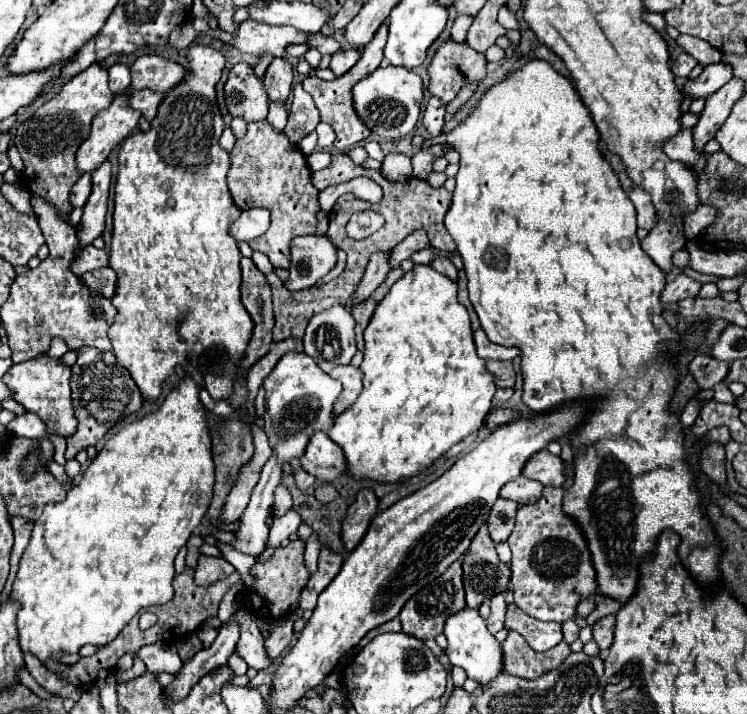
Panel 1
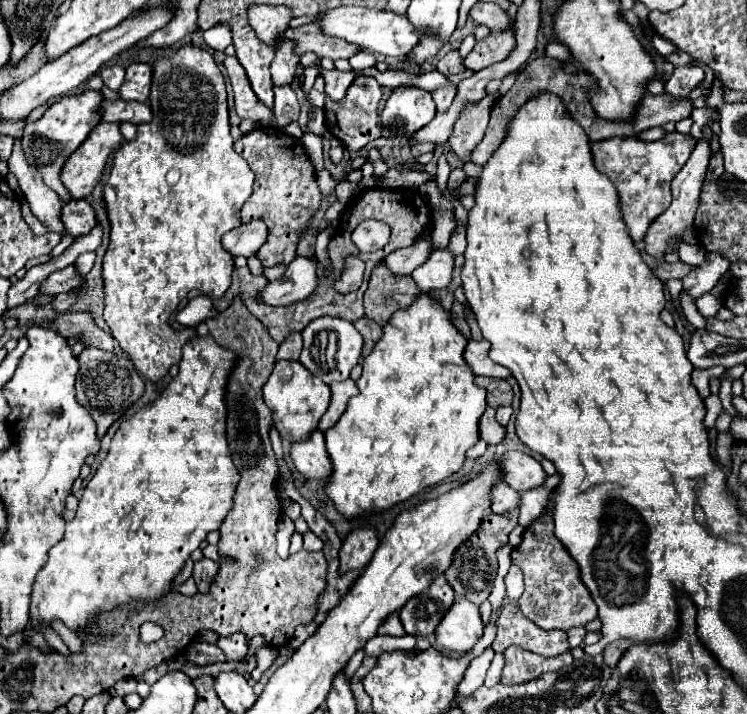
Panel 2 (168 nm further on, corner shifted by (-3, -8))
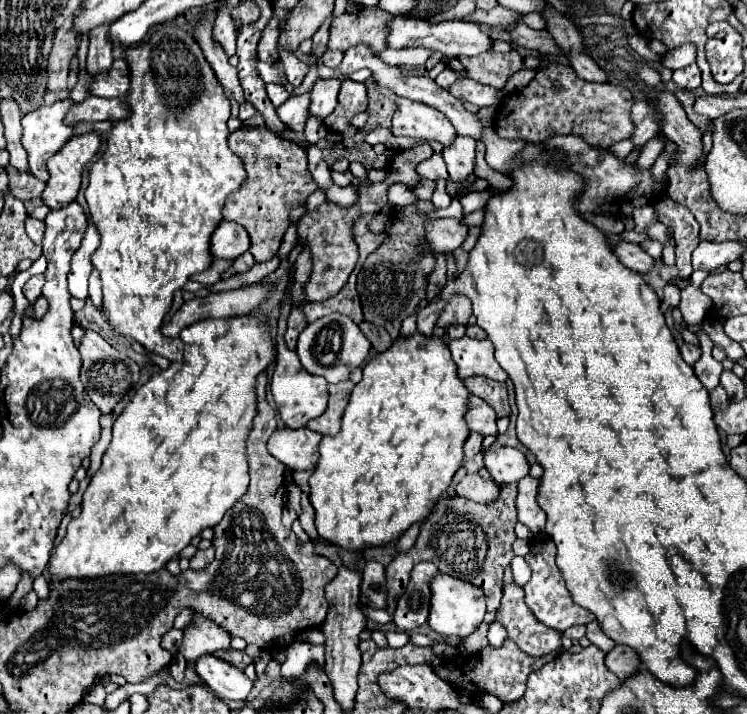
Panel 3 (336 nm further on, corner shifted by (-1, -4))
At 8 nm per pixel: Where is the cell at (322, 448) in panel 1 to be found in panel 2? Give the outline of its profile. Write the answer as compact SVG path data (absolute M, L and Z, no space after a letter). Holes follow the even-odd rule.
M314 430L310 434L310 440L294 442L290 446L290 458L296 466L296 470L304 478L318 478L326 480L332 472L330 458L324 446L324 434L320 430Z

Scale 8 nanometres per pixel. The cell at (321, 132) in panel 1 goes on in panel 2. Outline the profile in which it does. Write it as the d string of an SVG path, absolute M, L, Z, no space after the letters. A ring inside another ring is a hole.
M304 134L302 136L302 144L306 148L306 154L310 156L316 172L322 170L322 136L316 136L316 134Z

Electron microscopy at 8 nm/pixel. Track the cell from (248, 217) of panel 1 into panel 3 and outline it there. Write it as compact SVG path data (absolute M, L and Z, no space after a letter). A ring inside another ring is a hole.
M222 222L210 240L210 252L214 258L238 258L242 252L248 250L248 232L244 226L236 222Z

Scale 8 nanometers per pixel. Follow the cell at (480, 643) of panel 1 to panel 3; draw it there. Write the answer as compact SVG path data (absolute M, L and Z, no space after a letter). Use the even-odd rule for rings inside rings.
M438 574L436 580L432 580L432 600L430 600L432 608L430 608L430 616L428 616L428 624L432 630L436 630L440 636L450 638L466 638L470 636L484 620L486 614L486 604L484 604L484 592L464 580L452 578L452 576L444 576Z

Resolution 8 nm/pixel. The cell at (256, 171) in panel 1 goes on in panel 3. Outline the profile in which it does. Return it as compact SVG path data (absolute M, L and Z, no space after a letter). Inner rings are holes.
M242 126L228 138L230 150L242 158L248 178L232 192L222 210L224 220L242 224L250 234L250 252L256 262L270 260L280 246L280 240L290 226L290 210L304 204L306 198L318 190L308 172L308 156L302 146L274 134L266 126Z

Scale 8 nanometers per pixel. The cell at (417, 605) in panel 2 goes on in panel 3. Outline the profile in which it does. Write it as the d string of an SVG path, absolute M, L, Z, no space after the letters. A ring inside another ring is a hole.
M418 562L412 568L410 582L406 592L398 600L398 608L394 612L394 624L402 632L410 632L422 626L428 620L430 612L430 582L436 576L438 568L432 562Z

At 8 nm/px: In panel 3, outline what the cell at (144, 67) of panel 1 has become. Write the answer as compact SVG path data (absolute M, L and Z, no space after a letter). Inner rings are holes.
M114 60L108 74L98 74L92 84L92 94L102 98L126 98L130 90L130 68L126 60Z

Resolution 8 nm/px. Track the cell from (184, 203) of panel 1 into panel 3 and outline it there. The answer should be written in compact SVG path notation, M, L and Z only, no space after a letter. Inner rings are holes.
M176 26L156 30L156 34L152 32L144 42L138 44L138 48L136 46L130 48L126 52L126 60L128 60L128 66L132 70L132 90L128 92L128 104L132 108L132 114L130 114L130 118L116 122L114 128L108 132L106 152L92 164L90 184L86 188L86 202L90 208L90 216L92 216L98 232L100 232L100 246L92 254L92 264L100 272L100 278L102 278L102 292L104 292L102 312L104 312L110 328L120 336L134 338L150 354L158 354L158 356L164 356L170 362L174 362L174 352L180 348L180 338L168 338L160 332L162 318L170 310L170 298L174 296L174 292L180 290L190 280L190 276L194 276L196 272L204 272L212 266L214 256L210 256L210 236L218 228L218 222L222 220L222 208L224 208L228 194L232 194L236 188L240 188L246 172L244 172L242 160L238 156L234 156L234 152L228 148L230 132L228 132L226 122L230 118L230 100L226 98L222 84L216 80L216 74L212 72L208 60L204 58L198 42L188 32L184 32Z

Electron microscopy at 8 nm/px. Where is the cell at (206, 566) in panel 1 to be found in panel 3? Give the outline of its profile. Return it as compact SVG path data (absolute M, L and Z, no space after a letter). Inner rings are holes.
M214 548L198 550L198 552L194 554L194 558L190 560L190 568L192 568L192 570L202 570L202 568L206 568L212 560L214 560Z

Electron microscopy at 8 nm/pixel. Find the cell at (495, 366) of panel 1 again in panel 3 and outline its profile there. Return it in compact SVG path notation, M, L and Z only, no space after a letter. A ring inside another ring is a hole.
M470 376L464 380L464 386L470 390L470 394L480 396L486 400L498 414L498 418L510 414L510 404L508 404L508 394L506 394L506 384L496 382L484 376Z

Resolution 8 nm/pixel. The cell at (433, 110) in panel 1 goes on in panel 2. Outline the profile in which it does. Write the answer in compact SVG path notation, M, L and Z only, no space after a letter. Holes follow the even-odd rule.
M448 82L448 84L438 86L438 88L432 92L432 98L434 98L434 102L436 102L438 112L446 112L446 110L450 108L454 96L456 96L456 84Z

